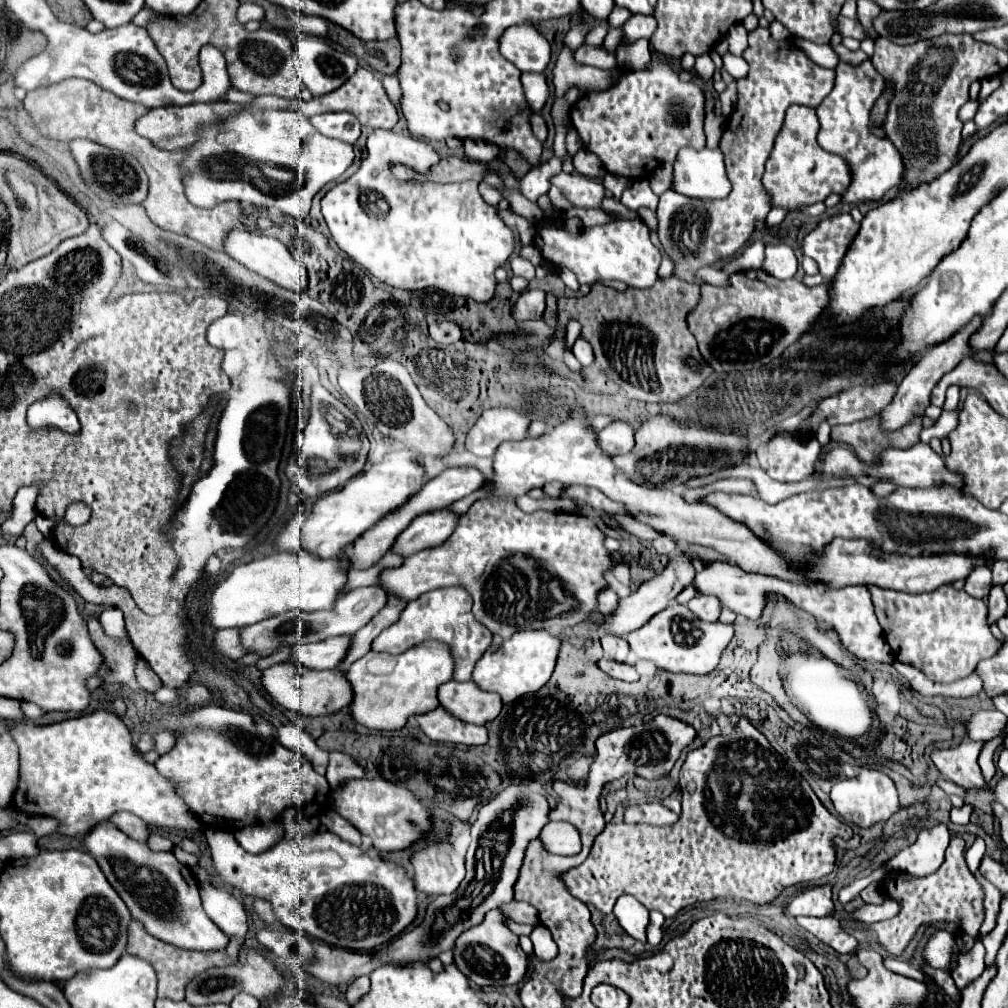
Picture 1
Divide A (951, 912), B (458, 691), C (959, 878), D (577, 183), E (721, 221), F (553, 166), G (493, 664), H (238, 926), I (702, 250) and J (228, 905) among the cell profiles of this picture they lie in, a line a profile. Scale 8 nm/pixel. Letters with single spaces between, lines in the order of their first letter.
A C
B
D
E I
F
G
H J

